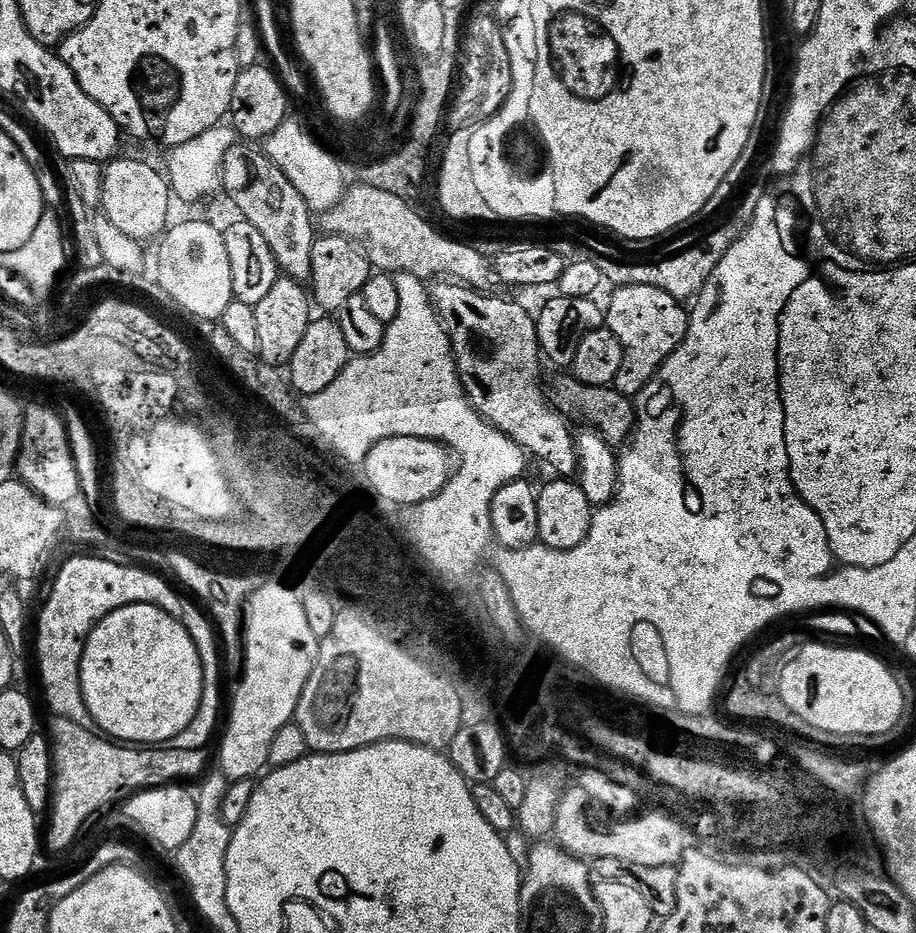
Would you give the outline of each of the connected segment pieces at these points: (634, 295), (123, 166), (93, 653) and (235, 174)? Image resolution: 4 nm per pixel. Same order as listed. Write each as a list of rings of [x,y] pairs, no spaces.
[[[650,286],[617,287],[616,292],[606,303],[606,326],[622,342],[622,370],[618,370],[618,378],[614,385],[617,392],[623,396],[635,398],[640,391],[654,378],[656,368],[652,364],[652,344],[665,357],[674,354],[680,343],[686,338],[685,313],[675,312],[668,308],[664,312],[664,320],[656,324],[656,332],[652,332],[652,296],[654,290]]]
[[[117,158],[104,168],[100,208],[127,238],[147,242],[146,240],[155,241],[163,237],[170,224],[168,211],[172,204],[174,205],[174,197],[165,173],[161,169],[159,172],[158,169],[151,168],[146,161]]]
[[[135,604],[106,614],[106,618],[94,626],[84,641],[80,681],[86,710],[90,710],[93,725],[103,735],[125,744],[161,744],[190,726],[200,708],[204,671],[183,619],[166,614],[166,610],[153,604]]]
[[[235,144],[228,148],[221,171],[222,190],[241,208],[242,214],[266,238],[276,259],[276,267],[291,280],[311,281],[310,254],[318,239],[318,228],[312,225],[314,213],[306,198],[295,190],[286,174],[279,170],[267,153]]]

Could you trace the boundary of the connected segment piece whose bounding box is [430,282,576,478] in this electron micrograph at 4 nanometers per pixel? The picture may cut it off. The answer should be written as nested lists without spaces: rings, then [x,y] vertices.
[[[436,282],[431,285],[432,306],[452,343],[452,357],[456,363],[456,376],[460,379],[460,385],[464,387],[468,401],[483,420],[509,436],[521,450],[528,451],[529,448],[542,463],[549,464],[556,471],[553,473],[557,477],[575,477],[576,442],[573,429],[568,429],[569,421],[549,402],[545,389],[544,392],[540,389],[542,353],[533,313],[528,313],[522,305],[515,304],[512,300],[492,295],[496,294],[478,292],[455,282]]]

